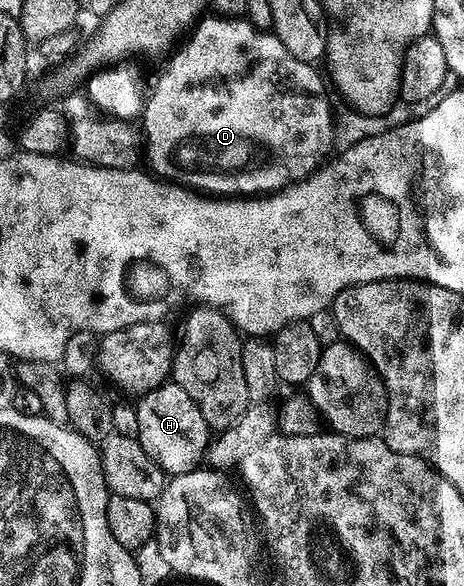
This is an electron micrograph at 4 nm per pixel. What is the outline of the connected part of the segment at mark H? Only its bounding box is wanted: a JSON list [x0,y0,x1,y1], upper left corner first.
[135,381,210,476]

